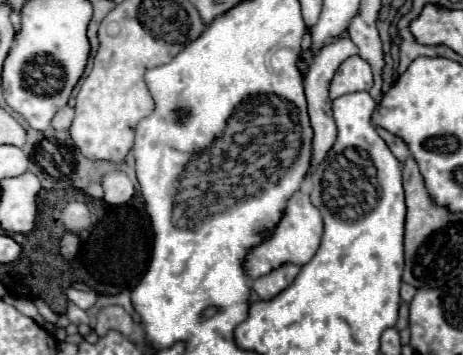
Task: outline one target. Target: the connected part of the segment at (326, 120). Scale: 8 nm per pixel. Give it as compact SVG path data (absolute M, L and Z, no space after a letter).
M339 37L337 41L325 45L309 63L309 69L305 73L305 95L307 95L307 105L309 105L309 117L311 117L311 127L315 131L313 137L313 165L321 163L325 153L333 147L333 141L337 137L337 127L331 115L331 99L329 99L329 85L331 79L335 75L335 71L339 69L339 65L349 59L351 55L357 55L357 45L349 39L349 37Z

